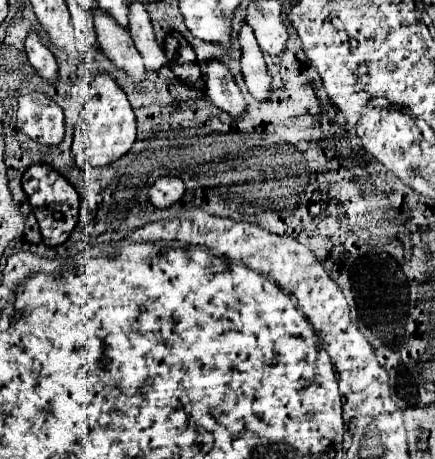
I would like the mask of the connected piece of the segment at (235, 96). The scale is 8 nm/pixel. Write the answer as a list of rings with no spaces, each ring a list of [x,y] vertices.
[[[213,60],[207,64],[205,70],[205,84],[207,84],[207,96],[211,102],[227,112],[233,118],[239,118],[247,110],[247,102],[235,84],[235,78],[227,70],[227,66],[219,60]]]

